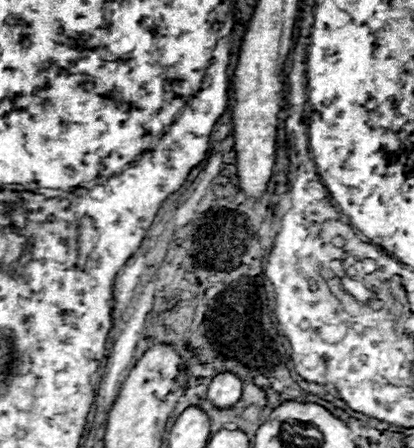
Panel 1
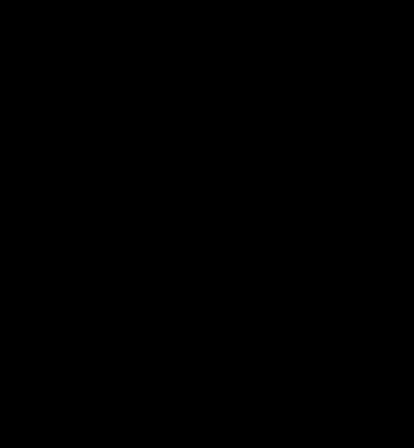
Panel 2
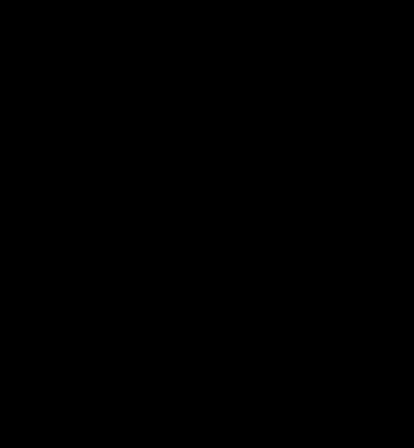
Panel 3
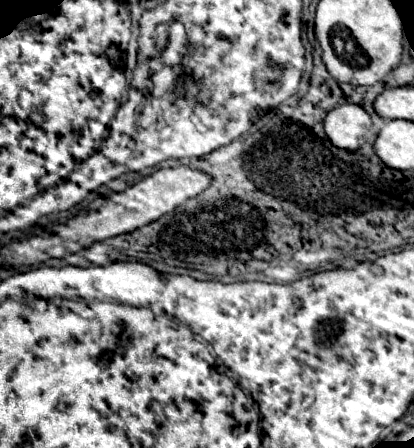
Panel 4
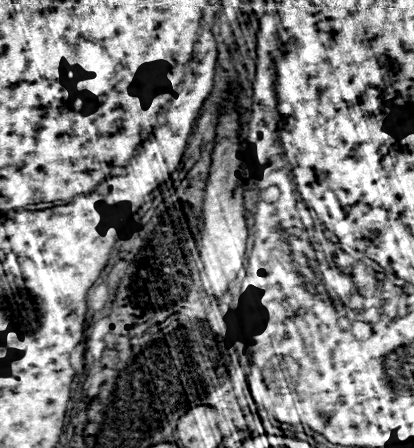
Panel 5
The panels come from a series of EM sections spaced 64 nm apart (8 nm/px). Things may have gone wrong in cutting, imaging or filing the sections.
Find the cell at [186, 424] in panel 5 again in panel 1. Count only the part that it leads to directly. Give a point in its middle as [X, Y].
[226, 389]

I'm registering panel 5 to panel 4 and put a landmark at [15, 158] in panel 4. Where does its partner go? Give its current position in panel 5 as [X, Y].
[320, 111]

